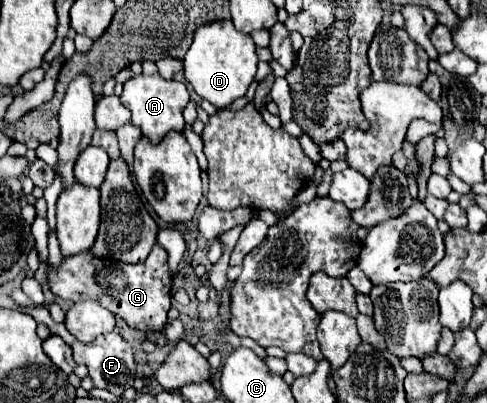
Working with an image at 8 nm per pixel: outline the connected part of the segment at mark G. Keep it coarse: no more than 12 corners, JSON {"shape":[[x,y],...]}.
{"shape":[[91,251],[47,263],[53,295],[95,299],[139,331],[171,307],[167,251],[143,263]]}

